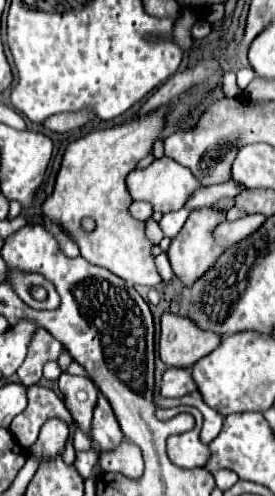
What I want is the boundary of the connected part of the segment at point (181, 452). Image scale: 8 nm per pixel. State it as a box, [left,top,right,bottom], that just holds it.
[155,407,211,469]

